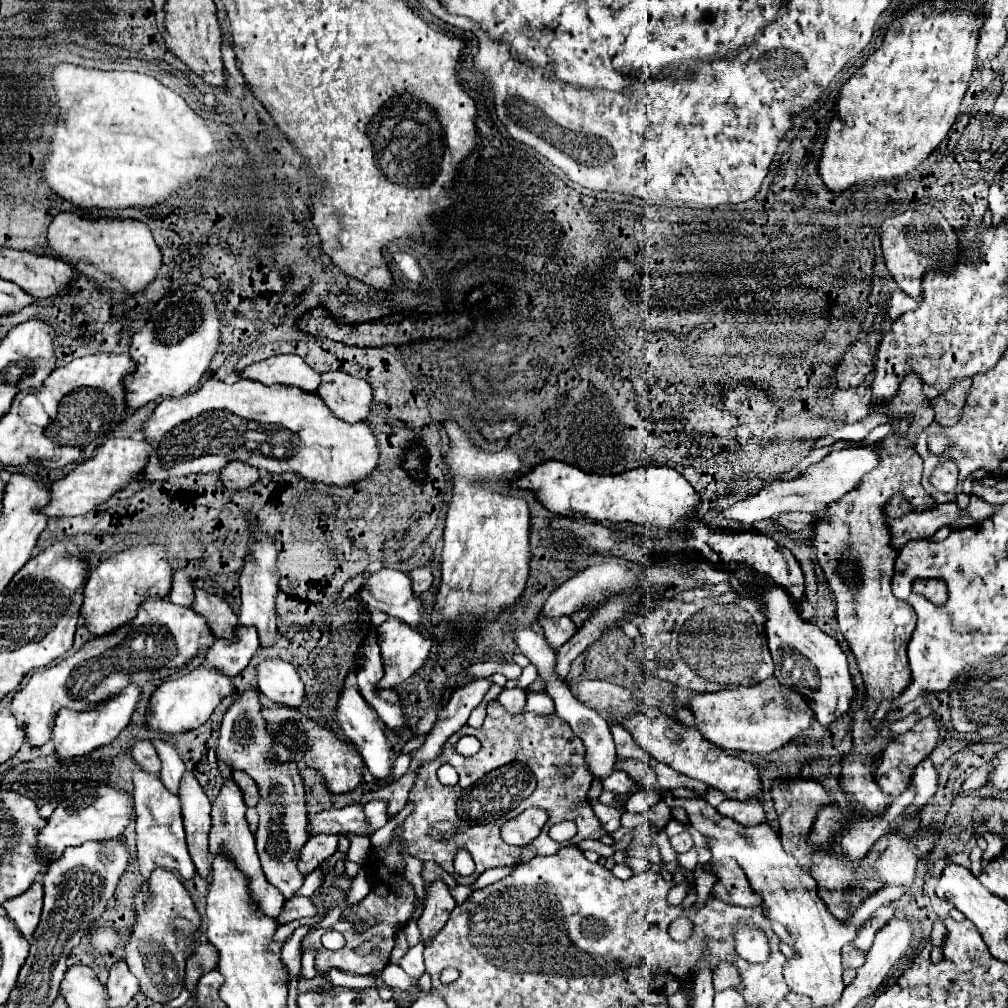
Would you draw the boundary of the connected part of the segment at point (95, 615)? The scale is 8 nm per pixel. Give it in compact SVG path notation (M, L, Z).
M138 545L130 551L118 553L102 561L88 577L84 585L82 617L84 627L92 637L104 637L118 631L120 625L130 623L136 617L140 603L148 597L166 597L172 585L172 567L166 561L164 545Z

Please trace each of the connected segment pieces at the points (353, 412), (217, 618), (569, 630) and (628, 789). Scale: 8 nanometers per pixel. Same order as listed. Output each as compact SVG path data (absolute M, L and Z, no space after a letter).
M344 371L322 373L318 397L330 407L330 411L346 423L364 421L372 405L372 387L368 381L352 377Z
M196 589L196 599L194 599L192 609L210 623L212 633L218 639L236 641L238 617L234 615L234 611L230 609L230 605L226 601L222 601L216 595L210 595L202 589Z
M542 617L542 631L544 631L544 637L546 641L552 645L552 649L558 649L562 647L566 641L570 641L576 633L576 625L572 623L570 617Z
M614 771L610 777L602 781L604 791L610 791L614 795L624 795L624 793L634 793L638 787L632 783L632 779L624 771Z

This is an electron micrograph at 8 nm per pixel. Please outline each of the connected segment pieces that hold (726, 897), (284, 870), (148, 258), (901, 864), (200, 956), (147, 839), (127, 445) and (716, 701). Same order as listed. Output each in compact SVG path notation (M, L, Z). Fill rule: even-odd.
M730 859L728 863L714 865L714 873L718 873L718 881L712 887L712 895L722 899L730 905L742 905L742 907L754 907L760 905L760 895L752 891L750 882L738 865L736 860Z
M258 687L246 689L224 713L220 725L218 739L218 759L232 765L234 769L246 771L254 783L258 785L260 801L256 811L260 815L260 827L256 833L256 849L262 861L262 869L268 881L290 899L294 891L298 891L304 883L304 875L298 871L298 859L304 843L308 841L308 813L306 813L306 791L296 763L276 763L276 755L272 755L272 733L268 731L268 723L262 717L262 701Z
M58 213L48 229L48 239L52 251L68 259L86 259L104 273L112 273L114 279L122 281L128 293L142 291L154 281L160 265L162 253L150 233L150 227L134 219L90 219L80 213Z
M930 829L920 833L920 841L916 843L916 847L910 845L908 841L904 841L902 835L898 835L898 833L884 835L882 839L878 839L872 845L872 849L868 851L868 857L856 869L856 883L850 883L848 891L876 891L876 887L872 887L876 885L876 881L878 881L878 885L894 885L894 887L908 889L914 881L916 865L918 865L920 857L926 855L934 847L934 841L936 841L936 833L932 833Z
M198 941L196 943L196 953L186 963L186 989L190 993L194 993L198 979L202 975L206 975L208 971L214 971L216 963L218 963L216 949L206 941Z
M134 771L134 809L136 809L136 833L138 833L138 865L144 881L154 869L170 869L182 875L182 879L192 879L196 875L194 863L188 855L180 799L172 795L162 781L146 771Z
M108 439L92 459L86 459L84 463L78 463L66 477L58 479L50 485L50 503L44 507L44 515L50 517L70 517L70 515L82 515L94 509L96 505L110 499L116 491L126 487L136 475L142 473L142 469L148 463L148 455L152 453L152 447L140 439Z
M774 677L760 681L754 687L736 687L736 689L716 691L716 693L698 693L690 697L688 705L694 717L690 727L700 731L706 741L726 751L758 753L758 755L772 753L782 745L786 745L788 741L792 741L796 735L808 729L814 717L808 701L800 693L782 687Z

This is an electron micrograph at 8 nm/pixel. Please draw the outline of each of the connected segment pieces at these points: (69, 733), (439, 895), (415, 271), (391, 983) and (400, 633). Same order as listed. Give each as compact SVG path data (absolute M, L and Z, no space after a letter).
M128 685L122 693L114 695L112 699L100 703L98 711L86 711L86 713L76 713L68 709L60 709L54 717L54 727L52 727L52 741L56 747L56 753L60 759L74 759L74 757L84 757L92 753L98 747L104 747L112 743L118 733L130 723L130 717L136 709L140 697L140 687L138 685Z
M434 881L428 889L424 913L418 919L418 929L420 929L420 939L424 945L428 945L428 939L436 935L448 921L448 915L456 907L456 901L452 899L448 887L442 881Z
M396 251L394 261L396 261L398 269L408 277L408 281L414 281L414 283L422 281L422 269L420 269L418 261L412 255L408 255L404 251Z
M386 965L380 979L386 987L392 987L392 989L402 989L402 991L412 989L412 979L398 965Z
M392 617L378 627L378 645L384 663L384 677L378 687L394 689L422 667L430 653L432 641Z

